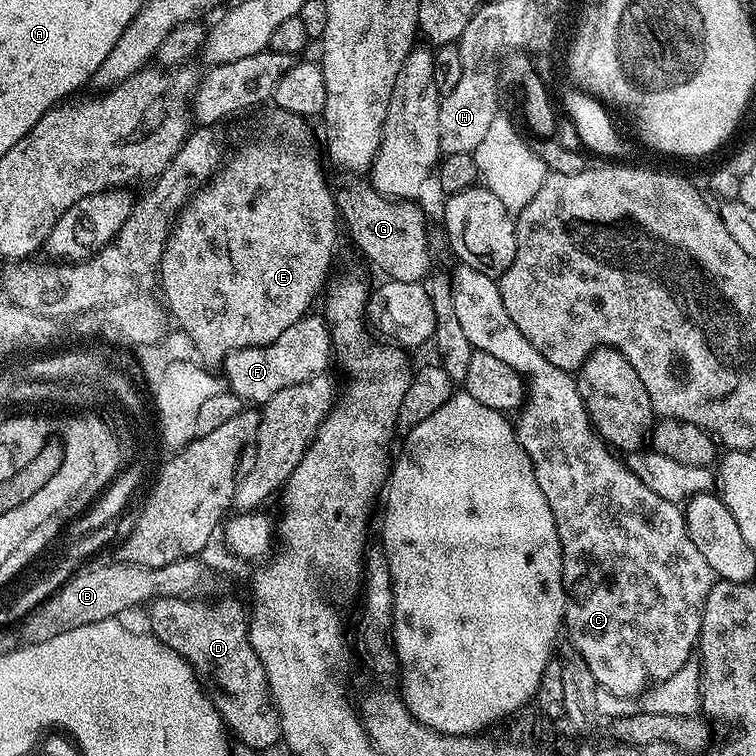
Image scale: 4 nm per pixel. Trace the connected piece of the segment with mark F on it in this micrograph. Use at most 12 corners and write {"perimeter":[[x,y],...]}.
{"perimeter":[[323,315],[225,356],[227,391],[263,406],[327,373]]}

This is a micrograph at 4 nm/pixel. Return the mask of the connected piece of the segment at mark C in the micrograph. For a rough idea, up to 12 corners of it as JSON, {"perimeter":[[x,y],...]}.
{"perimeter":[[465,264],[454,318],[526,381],[563,627],[609,697],[693,659],[714,573],[575,375]]}

